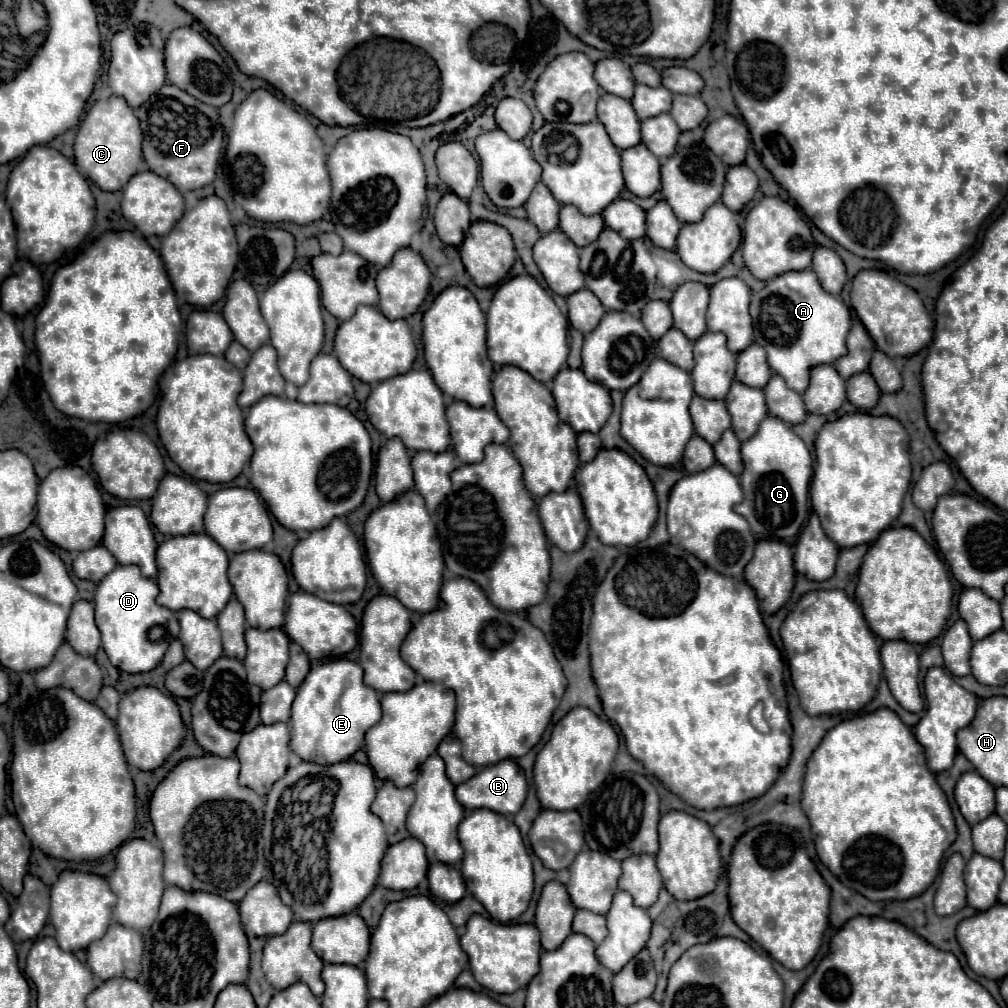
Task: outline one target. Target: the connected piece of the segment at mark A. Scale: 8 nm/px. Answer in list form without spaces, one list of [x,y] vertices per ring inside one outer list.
[[[812,270],[802,272],[786,272],[766,282],[766,286],[752,294],[750,302],[750,316],[754,320],[754,342],[760,344],[768,354],[770,368],[784,376],[786,384],[796,390],[804,392],[808,386],[808,368],[816,364],[832,364],[840,356],[846,354],[846,336],[850,330],[850,310],[842,302],[840,296],[832,296],[820,288],[820,282],[816,280],[816,274]]]

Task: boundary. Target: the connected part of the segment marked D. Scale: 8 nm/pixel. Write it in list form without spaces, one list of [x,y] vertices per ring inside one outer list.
[[[116,566],[98,584],[94,594],[96,626],[102,634],[102,648],[112,666],[122,672],[150,672],[162,660],[168,644],[178,638],[180,626],[172,610],[156,604],[158,586],[154,580],[144,578],[136,566]]]

